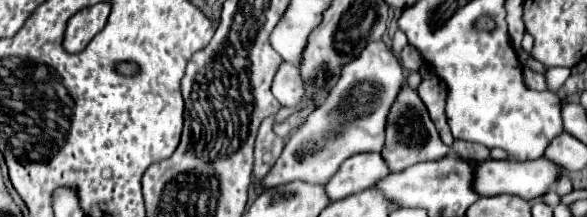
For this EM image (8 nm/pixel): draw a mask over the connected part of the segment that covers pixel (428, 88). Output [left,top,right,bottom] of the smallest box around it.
[416,77,454,145]

